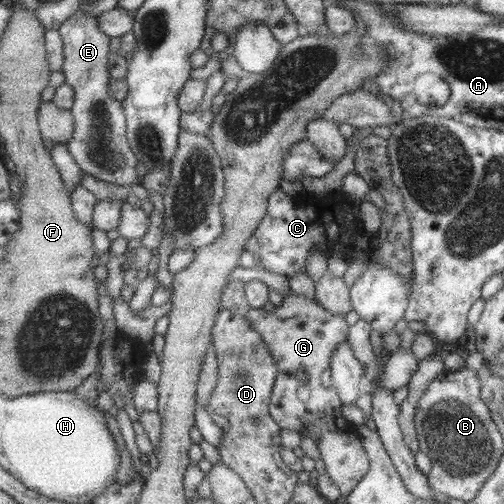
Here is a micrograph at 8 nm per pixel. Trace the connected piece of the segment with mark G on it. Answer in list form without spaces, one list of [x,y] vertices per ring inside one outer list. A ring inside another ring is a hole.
[[[291,292],[274,312],[253,309],[246,318],[265,338],[279,368],[270,404],[273,419],[284,429],[297,430],[317,443],[329,476],[348,497],[371,468],[360,431],[345,418],[345,404],[332,376],[332,357],[341,344],[349,341],[353,318],[332,314],[317,298],[307,299]]]

